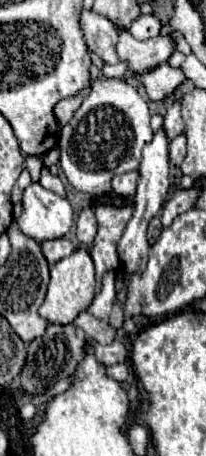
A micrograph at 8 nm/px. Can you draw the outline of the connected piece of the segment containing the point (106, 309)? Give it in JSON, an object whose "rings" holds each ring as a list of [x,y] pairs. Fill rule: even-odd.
{"rings":[[[108,272],[104,278],[102,278],[102,288],[100,288],[100,294],[92,300],[92,304],[88,306],[88,312],[96,318],[102,318],[102,320],[108,320],[108,314],[114,306],[114,300],[116,300],[116,288],[114,288],[114,278],[116,274],[114,272]]]}

